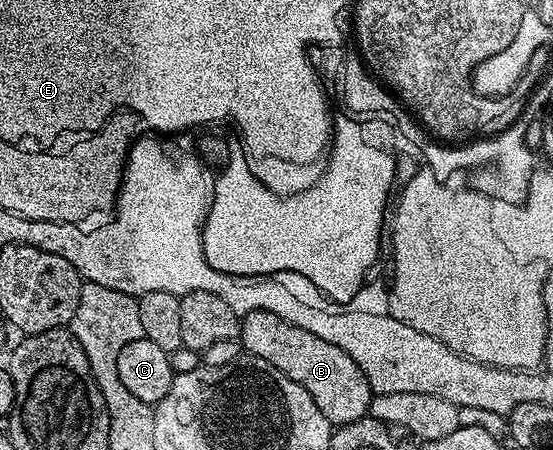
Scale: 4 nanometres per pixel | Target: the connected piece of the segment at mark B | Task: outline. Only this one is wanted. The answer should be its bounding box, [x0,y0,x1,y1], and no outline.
[240,310,372,427]

